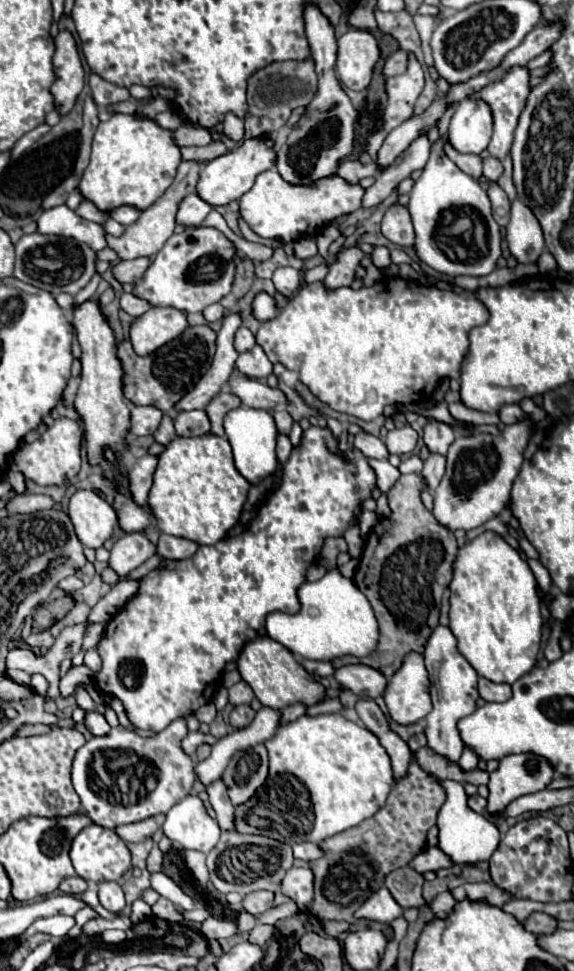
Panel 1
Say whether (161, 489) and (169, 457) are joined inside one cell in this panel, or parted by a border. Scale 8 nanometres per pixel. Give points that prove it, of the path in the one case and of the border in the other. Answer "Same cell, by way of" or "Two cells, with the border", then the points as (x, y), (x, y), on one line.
Same cell, by way of (171, 484)

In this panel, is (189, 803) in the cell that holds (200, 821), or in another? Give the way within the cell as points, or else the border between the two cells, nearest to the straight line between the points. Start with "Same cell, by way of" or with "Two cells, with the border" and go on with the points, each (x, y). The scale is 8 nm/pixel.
Same cell, by way of (197, 812)

